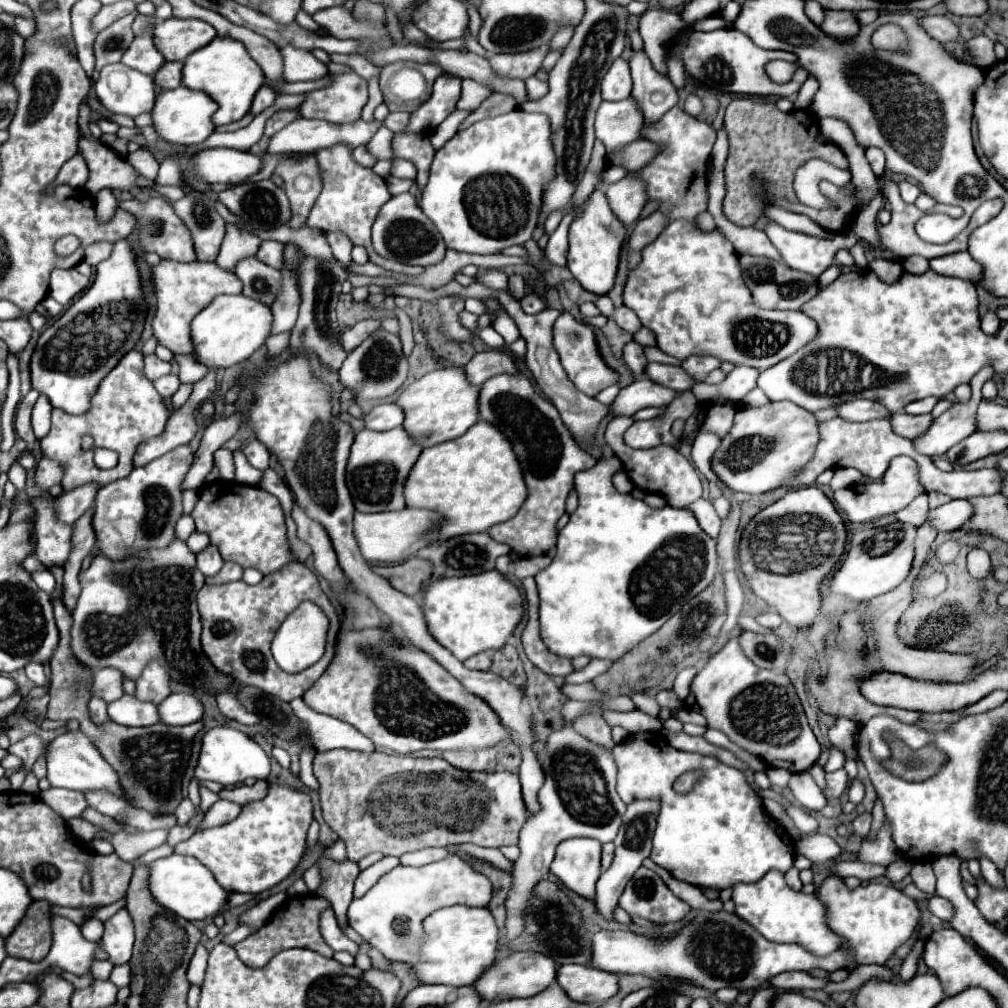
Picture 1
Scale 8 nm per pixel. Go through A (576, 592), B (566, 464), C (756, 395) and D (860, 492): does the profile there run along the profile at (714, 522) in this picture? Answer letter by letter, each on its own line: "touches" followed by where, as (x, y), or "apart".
A: touches (699, 524)
B: apart
C: apart
D: apart

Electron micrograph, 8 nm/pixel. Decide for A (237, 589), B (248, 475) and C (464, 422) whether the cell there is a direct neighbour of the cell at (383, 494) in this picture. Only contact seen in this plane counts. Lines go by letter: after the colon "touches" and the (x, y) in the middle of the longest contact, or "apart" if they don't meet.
A: apart
B: apart
C: touches (411, 437)

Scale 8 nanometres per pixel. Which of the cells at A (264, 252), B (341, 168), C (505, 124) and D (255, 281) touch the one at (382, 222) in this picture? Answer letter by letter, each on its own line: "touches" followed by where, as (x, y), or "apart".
A: apart
B: touches (375, 248)
C: touches (433, 223)
D: apart

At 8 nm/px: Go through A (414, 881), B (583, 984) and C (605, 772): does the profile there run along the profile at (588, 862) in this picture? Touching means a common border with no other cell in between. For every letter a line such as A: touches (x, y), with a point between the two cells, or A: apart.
A: apart
B: apart
C: touches (568, 839)

